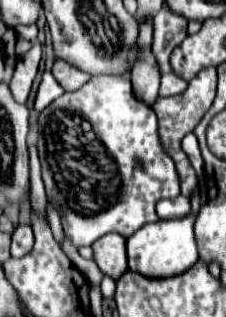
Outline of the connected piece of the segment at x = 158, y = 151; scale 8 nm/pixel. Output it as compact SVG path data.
M98 75L78 91L64 93L40 113L38 123L38 153L46 195L54 209L60 213L64 235L72 241L76 249L92 245L96 239L110 231L130 237L142 225L158 221L154 207L160 199L172 199L180 195L180 181L178 175L174 175L174 161L172 157L168 157L158 137L156 113L152 111L152 107L136 99L132 83L126 75Z

